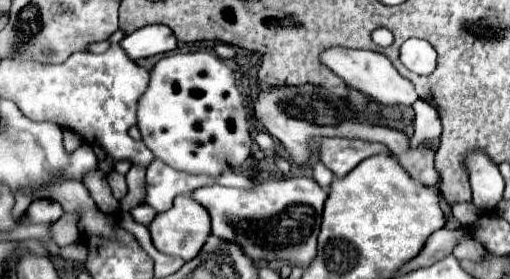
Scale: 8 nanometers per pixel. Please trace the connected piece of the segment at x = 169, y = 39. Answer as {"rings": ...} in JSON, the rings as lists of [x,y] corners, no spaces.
{"rings":[[[147,25],[133,31],[131,35],[125,35],[121,47],[133,61],[137,61],[143,57],[173,51],[177,47],[177,39],[165,25]]]}

